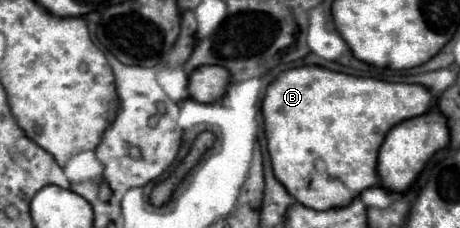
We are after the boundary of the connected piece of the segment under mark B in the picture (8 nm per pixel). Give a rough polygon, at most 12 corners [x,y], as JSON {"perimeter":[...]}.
{"perimeter":[[324,67],[262,99],[274,177],[304,207],[380,183],[378,149],[422,85]]}

